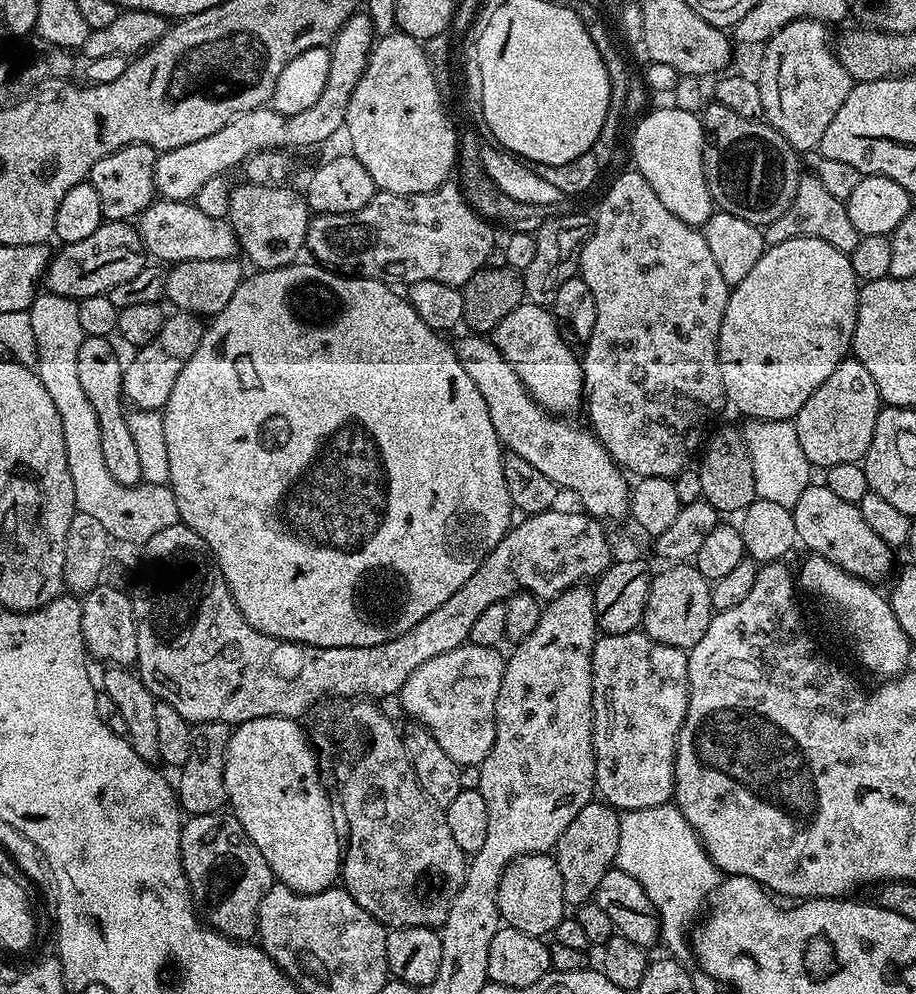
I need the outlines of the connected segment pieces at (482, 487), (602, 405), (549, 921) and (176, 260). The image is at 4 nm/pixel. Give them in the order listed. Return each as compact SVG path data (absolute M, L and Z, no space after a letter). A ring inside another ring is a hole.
M297 262L288 265L287 268L275 268L274 270L256 270L251 274L245 275L240 281L238 290L230 297L230 302L216 316L211 317L210 323L204 329L204 337L194 350L190 362L182 366L182 374L178 374L178 382L174 382L174 390L170 390L170 398L165 402L162 415L164 417L164 429L166 430L166 455L170 457L170 487L174 494L174 499L178 504L178 514L180 515L179 523L186 525L198 538L202 538L204 545L212 553L212 559L220 567L220 572L224 575L226 586L246 622L254 626L267 636L273 636L275 640L291 640L293 644L313 644L319 648L341 648L342 646L378 646L382 642L390 642L406 630L414 630L426 614L434 614L446 598L450 598L482 566L484 559L498 546L498 542L508 532L510 525L513 523L514 509L510 502L510 494L506 490L506 478L502 474L505 453L502 451L502 445L498 434L494 430L494 422L490 422L490 410L486 410L486 402L482 394L478 394L478 386L474 386L474 381L470 374L466 374L466 366L456 357L456 349L451 343L447 344L445 337L436 332L418 314L414 314L414 306L410 306L403 295L400 296L395 292L395 287L389 286L382 280L370 280L361 278L356 274L336 274L325 270L321 265L315 262ZM299 284L312 284L311 286L328 286L330 285L332 293L335 294L338 301L338 315L327 322L311 322L312 324L303 324L298 317L292 316L292 308L288 305L288 295L291 294L292 288Z
M635 170L624 172L608 188L600 209L594 212L594 223L588 241L580 251L578 274L590 286L590 294L594 294L594 306L598 306L598 318L594 318L594 334L590 334L587 344L582 348L584 366L584 395L586 412L591 431L610 455L615 464L627 470L633 477L642 478L646 472L673 472L675 476L689 467L692 455L697 455L702 441L705 439L704 427L726 408L722 370L720 369L720 327L726 314L726 302L730 285L722 278L718 270L718 262L714 262L714 254L710 254L710 246L706 246L706 238L699 227L682 222L682 218L674 218L666 206L662 206L658 194L650 190L650 182L642 178Z
M535 852L532 856L520 856L510 861L498 882L498 910L507 927L541 938L547 937L547 932L548 935L555 933L558 922L566 916L562 874L556 865L555 855Z
M157 198L138 218L138 227L145 253L149 257L157 256L160 260L168 260L169 265L180 264L183 260L230 260L238 252L236 232L231 223L209 218L207 214L202 214L202 210L198 210L192 202Z

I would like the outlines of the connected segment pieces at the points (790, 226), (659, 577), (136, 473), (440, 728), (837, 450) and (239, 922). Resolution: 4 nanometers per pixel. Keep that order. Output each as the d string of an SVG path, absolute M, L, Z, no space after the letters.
M811 174L801 175L797 182L797 193L794 194L789 209L765 227L763 233L765 245L768 246L805 236L818 238L822 242L830 242L830 246L849 254L854 250L854 246L858 246L861 238L860 232L854 230L854 222L850 222L847 203L834 198L834 194L829 194L826 186L822 186L822 182L818 182L818 178Z
M673 563L664 569L665 572L657 571L652 577L642 631L654 642L687 650L706 634L706 626L712 621L712 585L691 563Z
M85 336L78 349L79 384L97 415L98 426L101 427L103 461L106 462L110 477L122 486L130 487L143 481L144 471L138 458L138 442L134 442L134 434L130 434L128 416L126 411L124 412L125 365L122 360L120 364L119 358L116 357L116 348L112 342L106 336Z
M474 643L463 644L454 650L446 650L446 654L438 654L438 658L430 658L430 662L422 662L410 678L402 686L398 694L398 701L404 707L405 712L415 723L422 725L454 758L454 762L461 766L474 764L479 766L490 754L494 746L494 734L496 733L496 707L498 706L498 690L502 686L502 674L506 663L505 657L499 656L496 648L478 646Z
M846 358L836 367L834 374L830 374L830 378L806 398L806 406L802 406L794 418L802 454L806 454L808 461L820 470L839 466L842 462L863 461L870 450L874 422L878 422L881 407L878 386L874 386L870 370L855 358Z
M223 811L188 816L180 830L180 857L192 891L192 903L208 927L215 928L232 940L251 941L258 932L258 910L262 906L262 898L266 890L272 888L274 877L266 858L262 858L262 850L258 850L258 846L250 842L246 830L242 830L242 822Z

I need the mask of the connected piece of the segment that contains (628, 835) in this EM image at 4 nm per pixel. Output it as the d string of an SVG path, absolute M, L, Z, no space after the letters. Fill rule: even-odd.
M669 802L642 810L624 812L618 830L618 854L615 867L626 870L630 878L638 878L642 890L650 894L660 916L660 940L675 959L684 962L690 956L690 933L701 919L710 894L715 893L722 873L709 858L698 834L686 818Z

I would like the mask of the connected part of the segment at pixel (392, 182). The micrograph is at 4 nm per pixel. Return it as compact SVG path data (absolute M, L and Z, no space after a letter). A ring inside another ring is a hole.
M402 31L379 37L368 55L368 65L350 94L344 128L352 143L351 155L366 166L370 178L374 178L377 189L390 194L422 194L433 192L453 175L458 164L457 129L450 119L449 109L440 100L440 94L430 70L430 62L424 53L424 44L410 38Z

